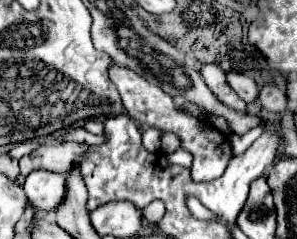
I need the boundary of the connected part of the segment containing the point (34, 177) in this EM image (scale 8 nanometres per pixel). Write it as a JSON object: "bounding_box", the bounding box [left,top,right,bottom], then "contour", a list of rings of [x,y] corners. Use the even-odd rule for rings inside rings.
{"bounding_box":[24,171,66,211],"contour":[[[34,171],[24,181],[30,205],[40,211],[54,211],[66,193],[66,177],[52,171]]]}

